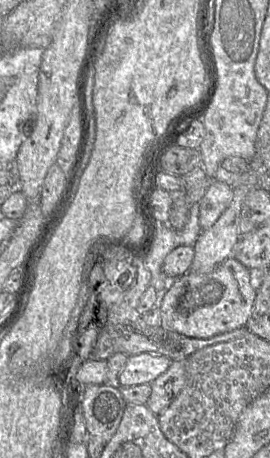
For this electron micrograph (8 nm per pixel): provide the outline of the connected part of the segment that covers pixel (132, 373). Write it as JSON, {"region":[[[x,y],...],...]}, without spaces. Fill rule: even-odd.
{"region":[[[141,353],[129,356],[124,369],[118,376],[117,385],[129,387],[150,384],[167,371],[171,362],[163,355]]]}

